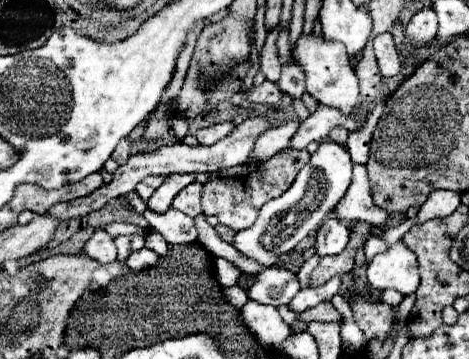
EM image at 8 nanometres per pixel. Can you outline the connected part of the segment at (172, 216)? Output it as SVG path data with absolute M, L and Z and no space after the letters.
M169 208L165 214L155 214L151 210L143 212L145 220L149 222L149 226L159 232L167 244L191 244L197 242L199 232L195 228L193 218L189 218L187 214Z

